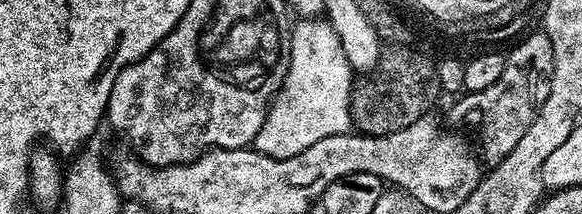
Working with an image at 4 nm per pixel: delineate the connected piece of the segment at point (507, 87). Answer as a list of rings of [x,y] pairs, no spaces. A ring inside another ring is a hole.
[[[536,29],[525,34],[516,44],[518,45],[512,52],[507,52],[502,77],[498,77],[494,85],[481,91],[461,94],[457,98],[461,99],[448,111],[448,119],[453,123],[453,128],[469,127],[476,134],[476,139],[480,142],[479,154],[485,160],[488,158],[489,164],[492,165],[505,159],[510,149],[514,149],[514,145],[522,141],[522,133],[530,129],[530,125],[536,120],[536,114],[540,112],[540,107],[550,93],[554,65],[550,37],[545,35],[543,30]]]

